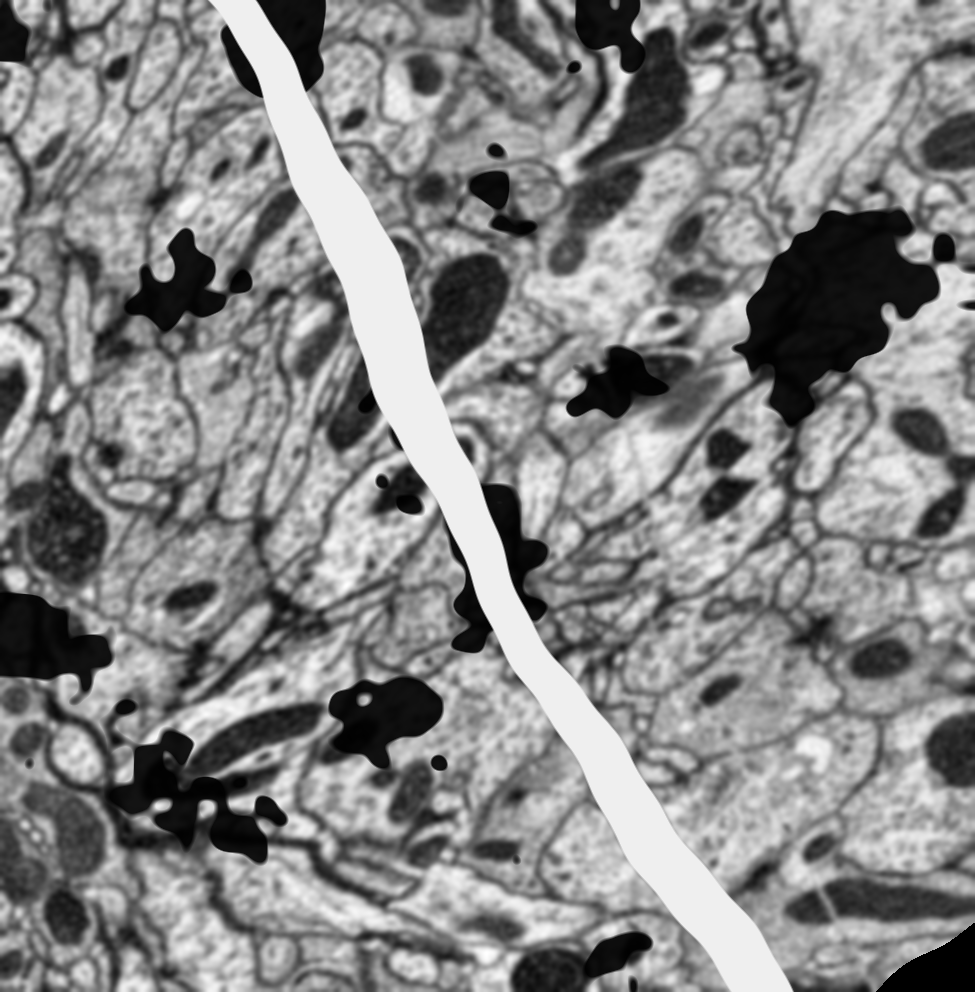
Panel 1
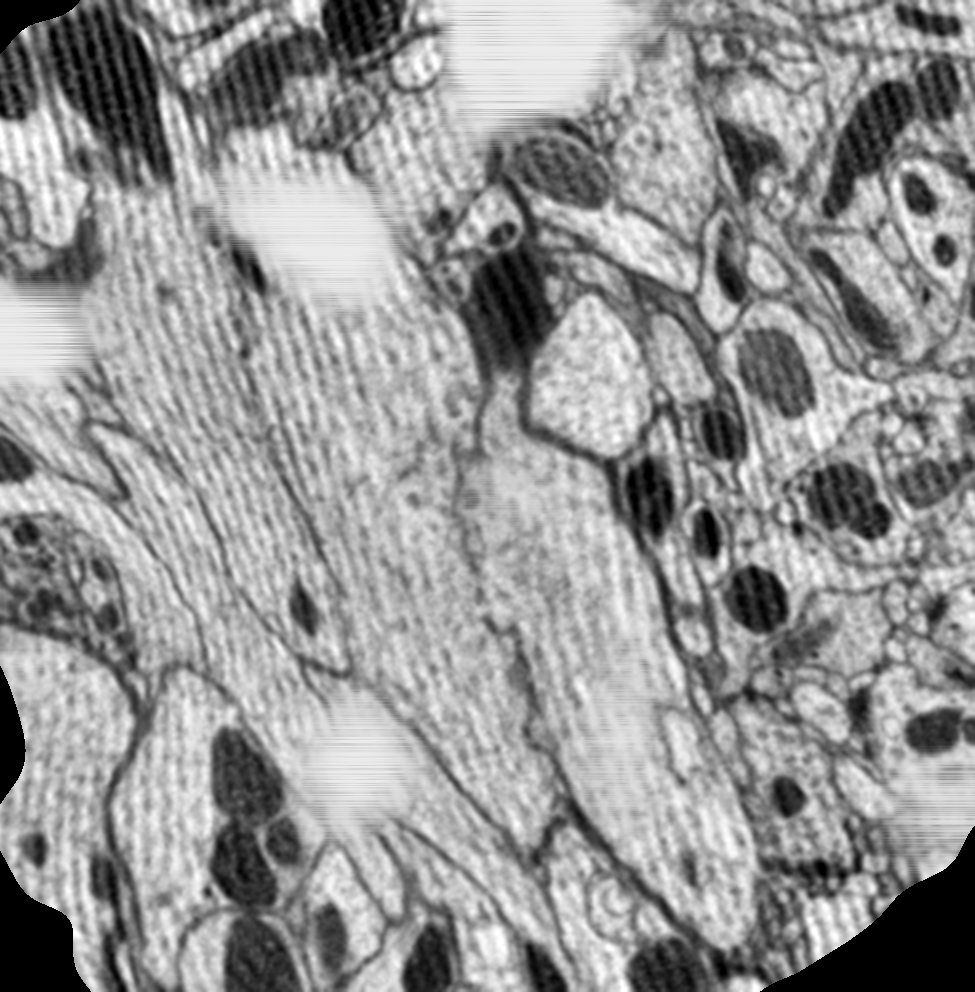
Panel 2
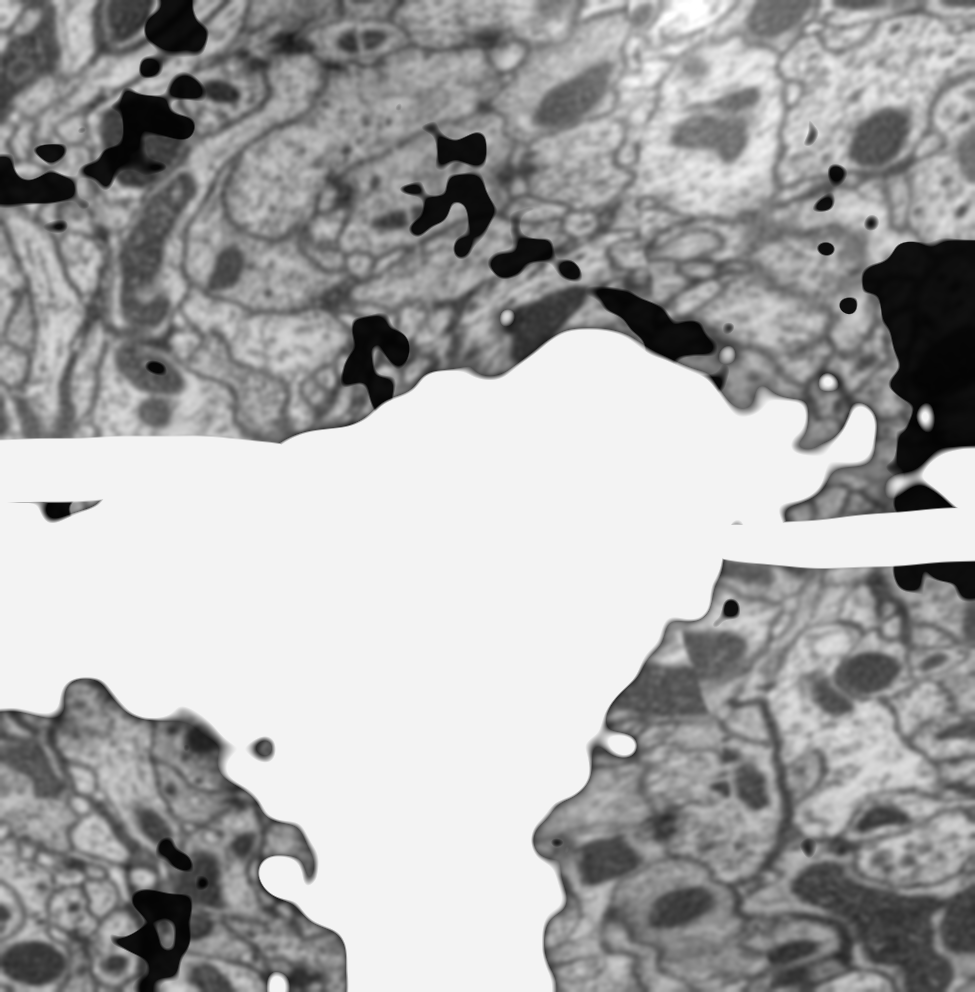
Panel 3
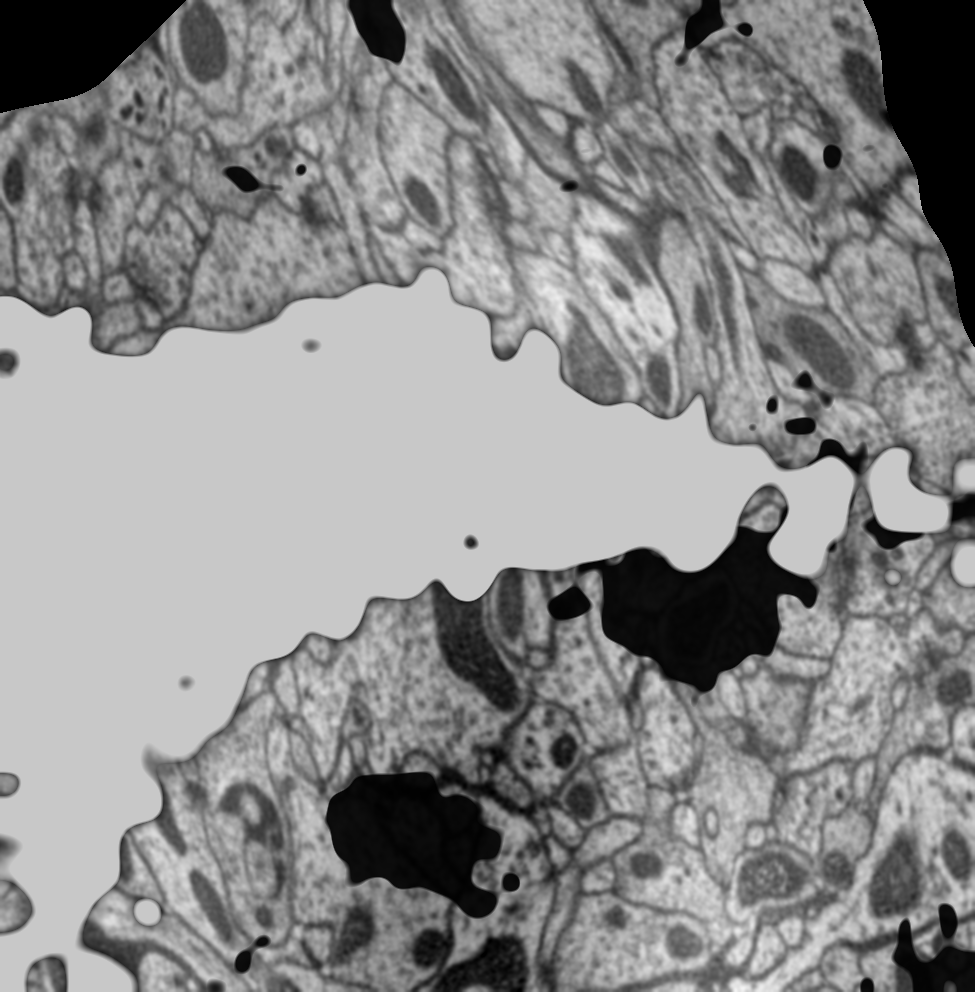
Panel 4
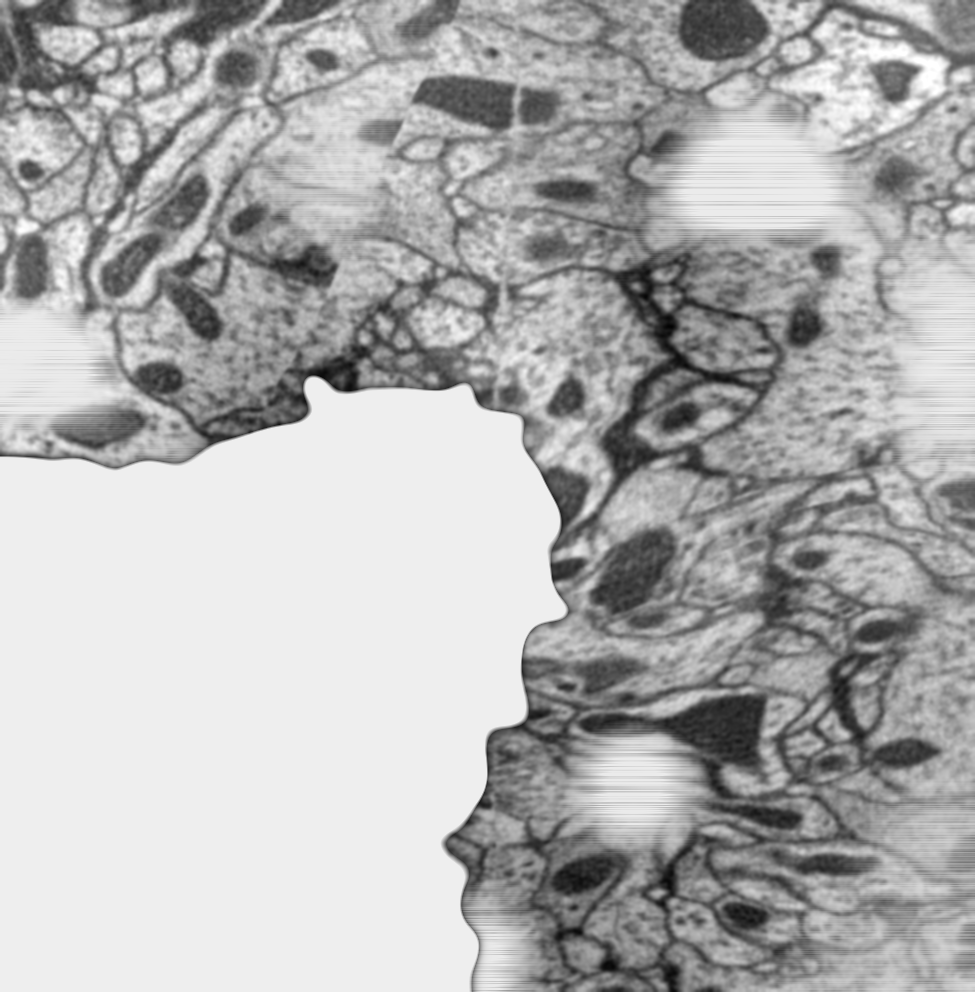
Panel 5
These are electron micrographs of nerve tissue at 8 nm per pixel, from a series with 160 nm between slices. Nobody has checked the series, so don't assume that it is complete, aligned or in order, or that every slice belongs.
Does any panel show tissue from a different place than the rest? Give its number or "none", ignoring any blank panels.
2

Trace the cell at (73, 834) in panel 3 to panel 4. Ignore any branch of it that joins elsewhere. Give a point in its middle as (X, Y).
(771, 947)

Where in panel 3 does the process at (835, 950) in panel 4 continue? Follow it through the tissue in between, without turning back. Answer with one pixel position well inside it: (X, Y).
(101, 895)

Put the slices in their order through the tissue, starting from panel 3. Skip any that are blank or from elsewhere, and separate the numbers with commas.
3, 1, 5, 4

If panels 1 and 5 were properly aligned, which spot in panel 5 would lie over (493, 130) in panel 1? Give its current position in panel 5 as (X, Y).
(552, 780)

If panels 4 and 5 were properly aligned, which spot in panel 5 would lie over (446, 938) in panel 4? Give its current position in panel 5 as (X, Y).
(155, 399)

